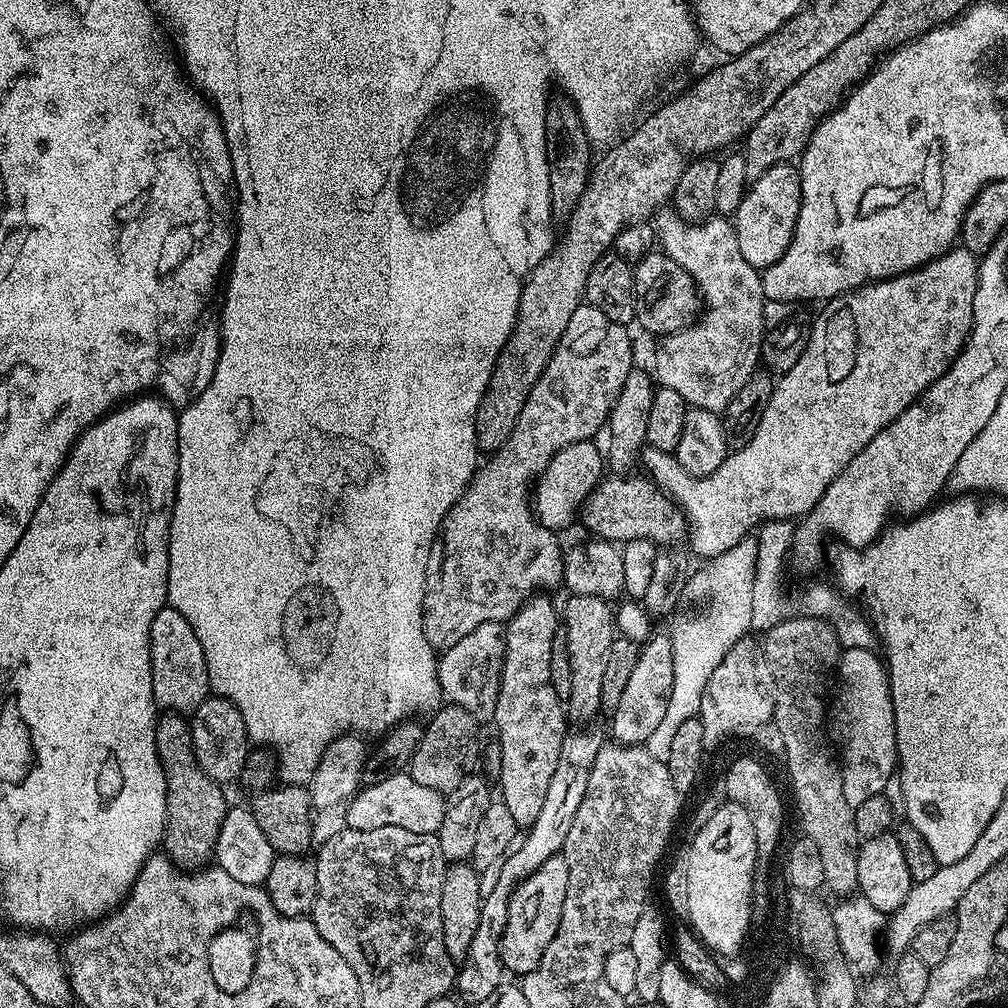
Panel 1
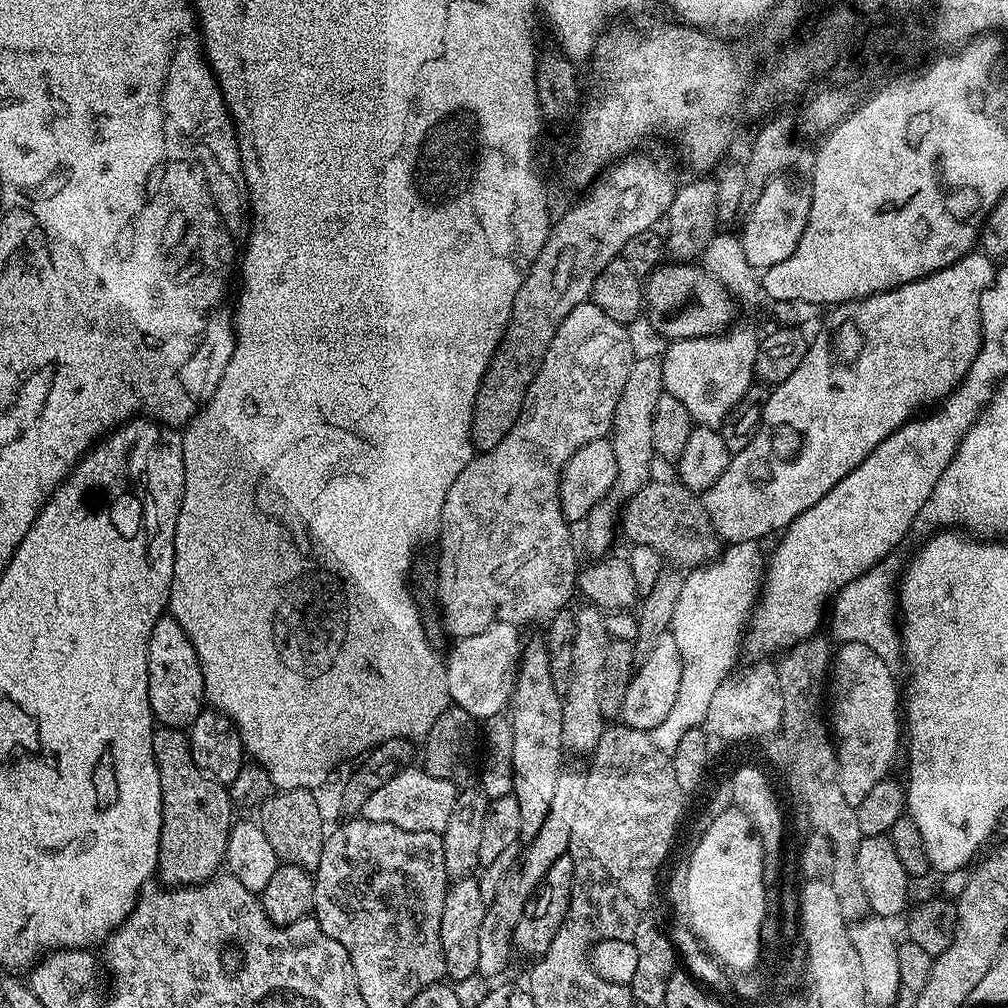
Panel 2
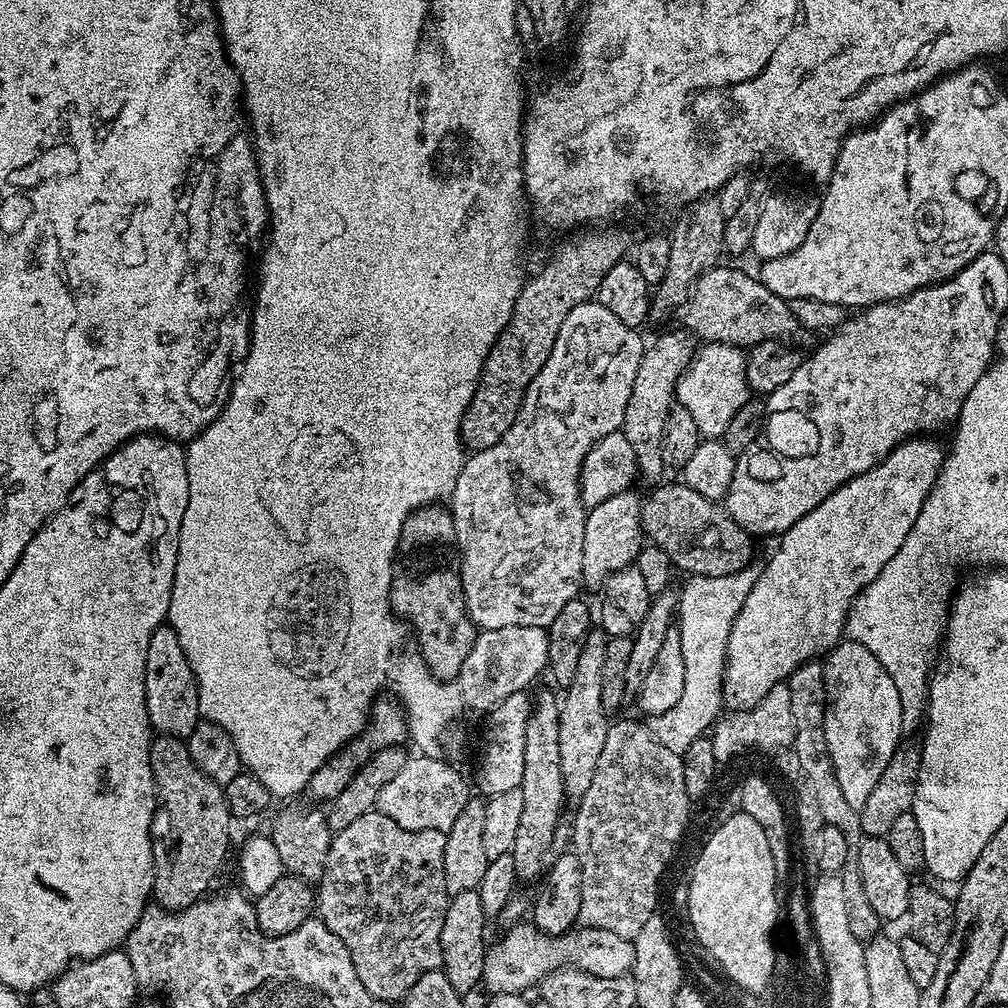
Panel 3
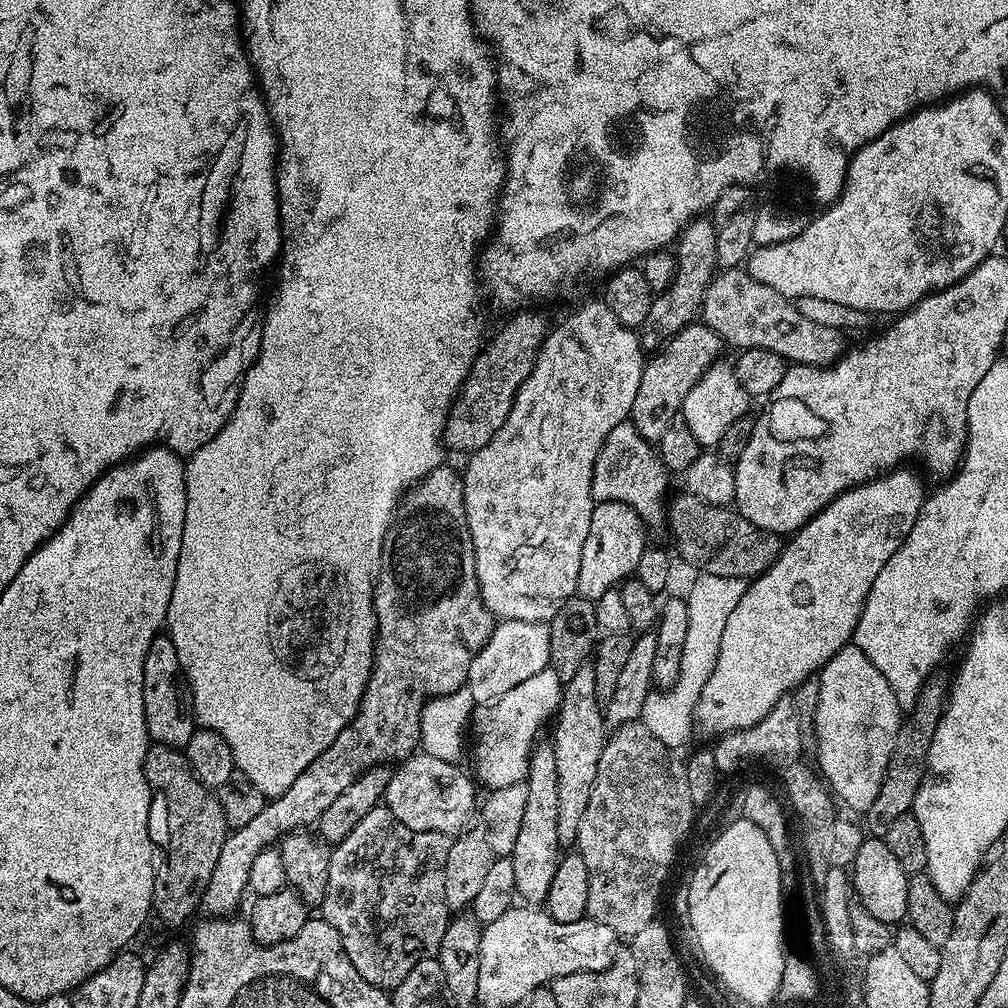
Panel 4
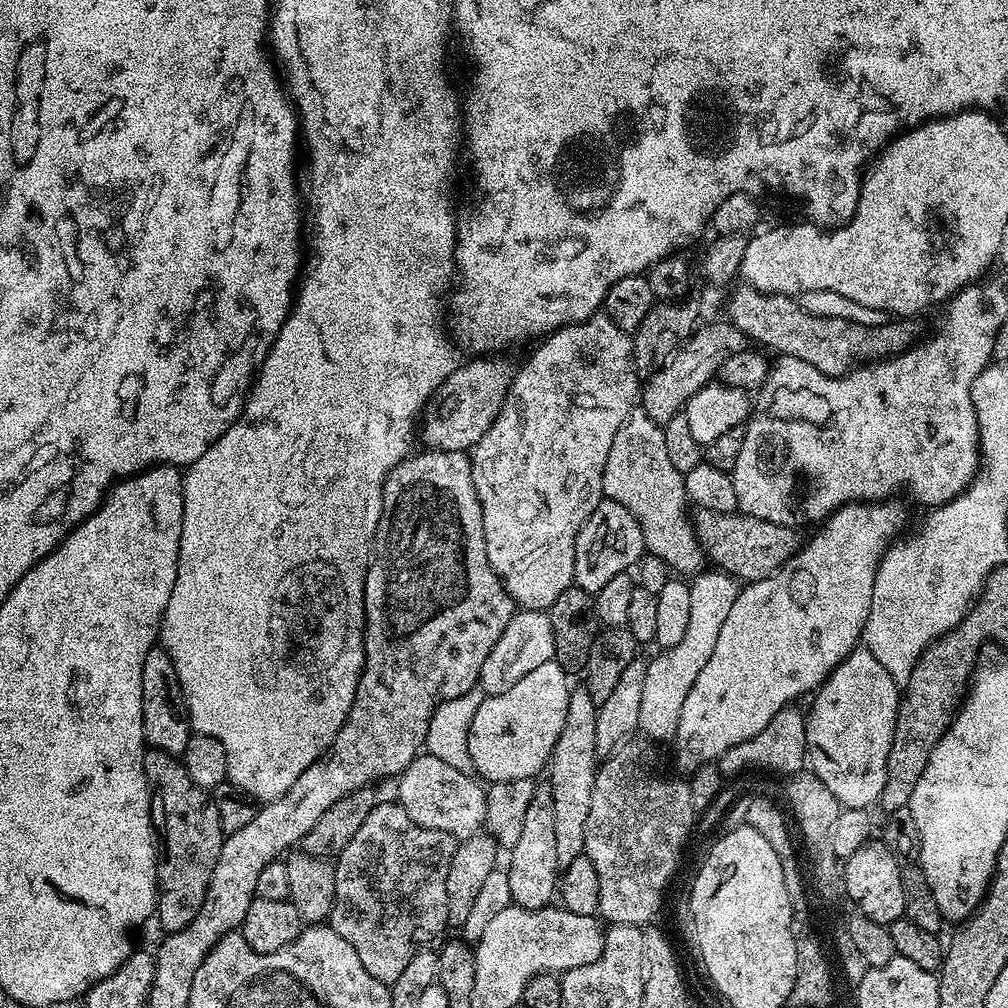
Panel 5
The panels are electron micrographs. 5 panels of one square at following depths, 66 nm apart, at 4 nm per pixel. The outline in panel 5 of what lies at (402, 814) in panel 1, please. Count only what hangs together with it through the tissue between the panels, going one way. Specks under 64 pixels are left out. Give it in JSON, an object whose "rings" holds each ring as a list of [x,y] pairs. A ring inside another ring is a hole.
{"rings":[[[417,755],[415,762],[400,773],[398,783],[398,803],[406,810],[406,814],[410,814],[410,818],[414,818],[414,822],[418,822],[418,826],[442,830],[457,838],[477,835],[485,827],[485,789],[469,773],[454,770],[454,766],[446,766],[442,758]]]}

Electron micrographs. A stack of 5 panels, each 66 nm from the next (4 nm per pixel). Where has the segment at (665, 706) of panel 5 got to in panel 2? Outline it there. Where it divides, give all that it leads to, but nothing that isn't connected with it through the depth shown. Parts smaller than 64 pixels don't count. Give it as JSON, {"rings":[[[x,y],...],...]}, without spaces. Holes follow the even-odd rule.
{"rings":[[[755,540],[729,543],[711,564],[691,569],[685,575],[670,629],[681,655],[682,682],[670,714],[650,731],[658,750],[669,754],[678,750],[682,734],[703,725],[714,692],[735,669],[732,667],[736,664],[736,651],[742,648],[742,637],[756,607],[766,571],[766,552],[760,547]]]}

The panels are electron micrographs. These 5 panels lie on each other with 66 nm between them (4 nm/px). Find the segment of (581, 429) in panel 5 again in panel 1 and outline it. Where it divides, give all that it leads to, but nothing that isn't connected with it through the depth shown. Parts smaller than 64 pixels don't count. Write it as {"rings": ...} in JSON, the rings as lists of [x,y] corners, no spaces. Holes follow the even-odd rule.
{"rings":[[[587,302],[580,304],[578,310],[574,310],[574,314],[570,314],[570,322],[566,322],[566,330],[546,366],[546,370],[542,370],[542,378],[538,378],[538,382],[534,382],[534,390],[530,390],[530,394],[526,398],[526,406],[522,406],[522,414],[518,414],[518,422],[514,426],[510,438],[497,452],[491,453],[485,459],[488,460],[485,464],[483,461],[477,467],[475,474],[472,475],[472,481],[465,488],[464,493],[457,500],[455,506],[448,511],[446,518],[440,521],[440,534],[436,537],[435,544],[432,545],[430,562],[426,566],[426,590],[424,591],[424,613],[422,614],[422,630],[426,636],[426,642],[433,650],[443,650],[454,646],[454,642],[458,642],[458,638],[466,638],[466,634],[470,634],[470,630],[474,630],[474,626],[482,626],[486,622],[495,624],[506,622],[533,594],[540,594],[548,590],[544,588],[557,587],[559,589],[561,587],[564,579],[562,547],[560,548],[559,542],[556,541],[557,533],[534,519],[534,504],[530,499],[530,489],[533,487],[534,481],[546,470],[550,458],[554,458],[554,454],[558,454],[558,450],[562,450],[574,442],[592,440],[595,437],[595,432],[607,425],[608,415],[611,414],[612,407],[623,388],[623,383],[626,382],[626,376],[634,368],[632,340],[628,337],[628,331],[629,329],[625,325],[610,322],[610,318],[606,318],[606,314],[602,314],[602,310],[590,306]]]}

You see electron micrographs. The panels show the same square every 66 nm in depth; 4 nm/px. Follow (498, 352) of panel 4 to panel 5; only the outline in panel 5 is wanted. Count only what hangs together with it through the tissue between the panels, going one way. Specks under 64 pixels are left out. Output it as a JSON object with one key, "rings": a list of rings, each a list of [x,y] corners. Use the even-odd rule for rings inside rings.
{"rings":[[[488,354],[483,358],[472,358],[472,361],[470,361],[469,364],[461,363],[454,370],[454,374],[450,374],[450,378],[446,378],[441,382],[440,389],[432,395],[431,400],[428,401],[422,413],[422,419],[418,424],[418,436],[421,441],[424,439],[423,447],[425,449],[433,452],[468,452],[476,447],[476,443],[480,441],[482,434],[486,434],[486,430],[490,430],[490,426],[494,426],[494,418],[498,418],[498,410],[502,410],[502,402],[506,402],[506,394],[510,390],[510,386],[516,377],[517,365],[515,363],[511,364],[506,357],[507,355],[504,354]]]}

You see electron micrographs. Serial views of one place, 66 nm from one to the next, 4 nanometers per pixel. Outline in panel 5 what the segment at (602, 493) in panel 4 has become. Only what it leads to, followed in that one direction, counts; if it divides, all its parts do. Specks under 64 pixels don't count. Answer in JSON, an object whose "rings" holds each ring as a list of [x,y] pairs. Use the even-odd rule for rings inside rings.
{"rings":[[[634,410],[618,434],[614,434],[610,458],[606,458],[606,470],[602,474],[602,490],[607,499],[621,503],[637,519],[647,555],[662,558],[673,573],[696,574],[705,567],[704,549],[696,537],[694,520],[690,515],[684,473],[670,462],[663,427],[647,412]]]}

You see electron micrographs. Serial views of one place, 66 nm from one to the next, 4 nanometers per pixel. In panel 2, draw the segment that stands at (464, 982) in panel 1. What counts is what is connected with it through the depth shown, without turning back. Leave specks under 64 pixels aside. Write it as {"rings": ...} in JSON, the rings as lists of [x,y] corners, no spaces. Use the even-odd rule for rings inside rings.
{"rings":[[[561,771],[558,778],[557,786],[554,790],[554,799],[550,802],[550,814],[546,814],[546,822],[542,822],[542,830],[538,830],[538,834],[530,841],[527,841],[526,847],[521,851],[516,864],[502,878],[501,885],[498,886],[498,892],[493,900],[487,903],[485,910],[485,918],[479,929],[479,961],[477,973],[480,976],[496,976],[508,964],[508,959],[514,953],[514,930],[518,926],[518,918],[522,918],[522,914],[526,906],[532,901],[532,896],[540,883],[546,878],[546,874],[550,870],[550,866],[554,866],[554,862],[558,862],[558,858],[569,855],[568,847],[570,846],[570,834],[573,832],[573,821],[578,814],[582,797],[582,790],[586,790],[586,776],[583,771],[568,772]]]}

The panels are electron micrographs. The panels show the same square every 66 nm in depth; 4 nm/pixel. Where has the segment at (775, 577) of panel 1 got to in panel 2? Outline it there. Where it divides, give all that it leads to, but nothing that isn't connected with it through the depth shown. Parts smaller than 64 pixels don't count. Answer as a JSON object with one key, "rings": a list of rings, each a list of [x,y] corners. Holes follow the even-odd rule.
{"rings":[[[889,558],[854,582],[850,582],[841,592],[835,593],[830,604],[832,632],[840,644],[862,642],[878,654],[881,662],[896,666],[902,660],[902,632],[898,627],[898,568],[895,559]]]}

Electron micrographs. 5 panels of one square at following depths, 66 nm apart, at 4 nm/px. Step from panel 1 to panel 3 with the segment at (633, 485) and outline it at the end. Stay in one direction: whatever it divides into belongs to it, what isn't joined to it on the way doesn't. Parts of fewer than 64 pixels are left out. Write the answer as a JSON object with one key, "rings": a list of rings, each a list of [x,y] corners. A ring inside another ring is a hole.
{"rings":[[[682,482],[664,484],[642,500],[640,525],[643,535],[670,558],[673,569],[694,576],[725,576],[749,567],[753,537],[730,518],[717,501],[702,498]]]}

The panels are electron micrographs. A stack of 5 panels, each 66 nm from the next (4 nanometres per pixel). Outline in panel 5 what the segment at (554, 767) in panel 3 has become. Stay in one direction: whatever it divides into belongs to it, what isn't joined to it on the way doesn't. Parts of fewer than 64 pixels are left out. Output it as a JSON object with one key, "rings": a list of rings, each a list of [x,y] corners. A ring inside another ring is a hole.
{"rings":[[[547,783],[536,784],[534,798],[530,798],[530,806],[526,810],[522,835],[518,838],[518,842],[514,842],[509,856],[512,857],[506,864],[506,871],[509,876],[512,903],[526,910],[549,907],[558,892],[558,873],[561,871],[561,866],[558,862],[554,835],[554,798],[552,789]]]}

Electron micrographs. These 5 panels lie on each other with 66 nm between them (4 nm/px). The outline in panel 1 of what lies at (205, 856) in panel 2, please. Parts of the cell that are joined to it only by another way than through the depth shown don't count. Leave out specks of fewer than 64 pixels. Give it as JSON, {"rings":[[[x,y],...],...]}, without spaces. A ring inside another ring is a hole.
{"rings":[[[164,712],[156,721],[154,742],[158,750],[158,758],[162,762],[162,774],[166,774],[166,826],[164,827],[163,851],[177,868],[199,870],[213,859],[218,842],[218,834],[222,830],[222,822],[226,818],[230,801],[224,797],[219,783],[202,770],[198,758],[194,754],[191,723],[179,712]]]}

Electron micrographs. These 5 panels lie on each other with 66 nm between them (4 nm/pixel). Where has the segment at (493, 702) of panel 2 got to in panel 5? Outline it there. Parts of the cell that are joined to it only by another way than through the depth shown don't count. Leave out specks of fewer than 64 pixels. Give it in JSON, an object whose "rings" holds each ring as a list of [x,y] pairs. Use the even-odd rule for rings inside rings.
{"rings":[[[520,610],[513,615],[512,621],[502,630],[502,638],[494,642],[494,650],[486,654],[486,662],[480,667],[479,691],[485,696],[506,694],[521,678],[526,678],[530,670],[542,666],[542,662],[556,655],[552,618],[544,610]]]}

